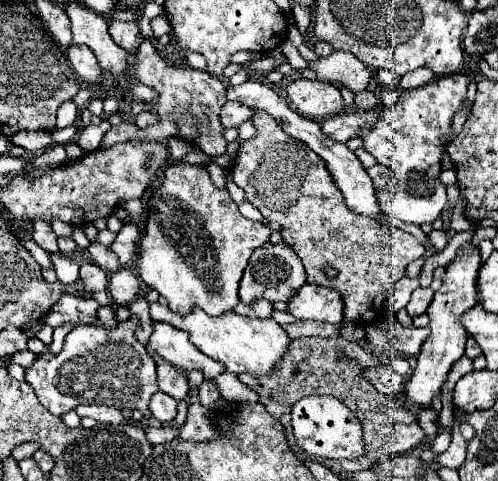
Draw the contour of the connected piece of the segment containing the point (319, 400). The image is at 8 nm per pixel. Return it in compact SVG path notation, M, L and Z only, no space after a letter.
M315 395L315 397L299 399L291 409L291 423L293 423L293 435L297 445L311 457L355 461L367 455L359 419L347 409L345 403L341 403L335 397Z

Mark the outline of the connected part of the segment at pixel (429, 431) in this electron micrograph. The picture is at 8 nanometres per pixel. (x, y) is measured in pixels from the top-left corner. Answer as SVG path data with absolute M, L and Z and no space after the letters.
M431 407L427 409L419 409L419 419L417 419L419 427L425 431L425 435L435 437L439 431L439 413L435 413Z

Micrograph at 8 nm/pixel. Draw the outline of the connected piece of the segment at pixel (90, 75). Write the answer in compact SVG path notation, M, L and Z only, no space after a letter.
M71 45L67 49L67 57L71 61L73 71L85 81L85 83L97 83L101 77L101 69L97 65L97 59L93 55L91 49L83 47L83 45Z

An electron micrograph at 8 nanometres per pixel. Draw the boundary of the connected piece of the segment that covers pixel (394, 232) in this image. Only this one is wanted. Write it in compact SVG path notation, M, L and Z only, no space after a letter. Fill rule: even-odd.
M255 109L251 123L255 125L257 133L251 139L243 141L239 147L237 159L231 167L233 181L245 191L247 201L251 201L269 221L281 225L283 241L295 249L307 269L307 283L337 289L345 301L345 321L373 321L379 307L385 303L385 297L405 275L405 267L413 259L419 259L425 253L425 247L405 231L351 213L343 201L343 193L339 187L335 187L323 159L319 159L319 155L315 155L315 151L311 151L305 143L291 139L285 131L279 131L279 123L275 123L271 115ZM327 267L337 269L337 277L329 279L325 275Z

